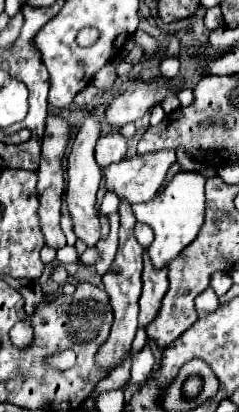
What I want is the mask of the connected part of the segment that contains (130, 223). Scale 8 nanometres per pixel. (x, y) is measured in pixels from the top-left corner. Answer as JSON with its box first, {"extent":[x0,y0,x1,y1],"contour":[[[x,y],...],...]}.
{"extent":[95,199,143,371],"contour":[[[121,199],[119,203],[119,215],[121,215],[121,229],[119,229],[119,253],[111,265],[111,269],[103,275],[103,285],[105,291],[109,295],[111,307],[113,307],[113,325],[111,325],[111,333],[107,337],[107,341],[99,347],[95,363],[105,369],[105,371],[113,371],[123,357],[129,353],[131,343],[135,339],[135,331],[137,331],[137,315],[139,315],[139,297],[141,297],[141,273],[143,273],[143,247],[139,245],[139,241],[135,239],[135,213],[131,209],[131,203]]]}

